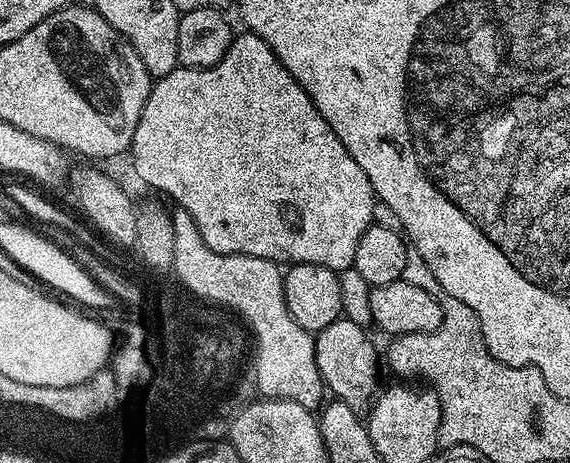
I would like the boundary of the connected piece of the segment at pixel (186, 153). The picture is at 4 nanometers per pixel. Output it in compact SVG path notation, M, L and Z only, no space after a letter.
M244 31L243 36L236 35L232 39L229 50L217 62L208 68L174 68L169 74L158 77L151 85L151 93L141 110L141 118L137 122L137 130L133 134L133 142L129 149L131 164L135 172L151 188L164 192L178 207L183 208L193 218L205 246L209 250L220 252L222 256L252 256L253 258L265 258L276 262L290 262L291 264L316 264L326 268L342 270L350 268L355 263L357 254L357 242L361 242L361 234L371 227L373 223L373 210L377 203L377 197L365 170L353 162L349 150L341 146L341 138L333 134L329 122L321 118L317 106L305 94L305 90L281 66L277 54L267 45L261 37L252 32Z

